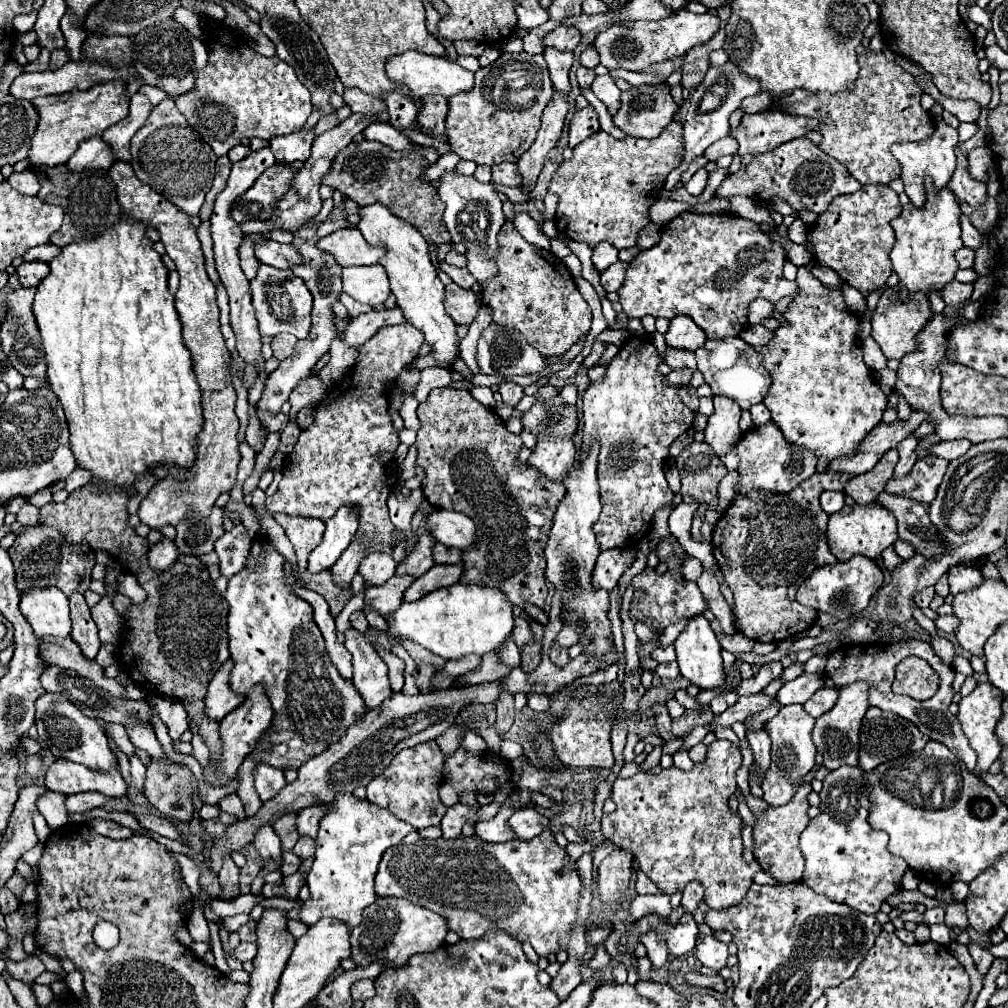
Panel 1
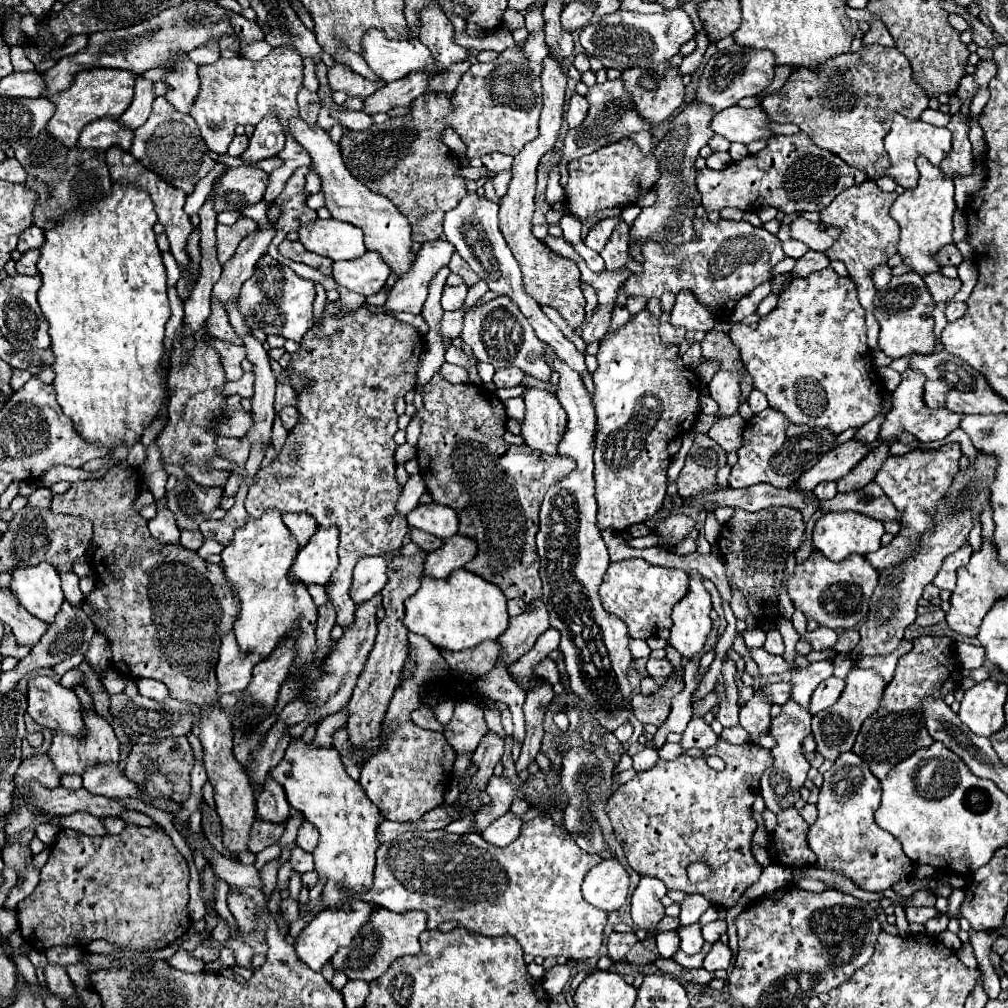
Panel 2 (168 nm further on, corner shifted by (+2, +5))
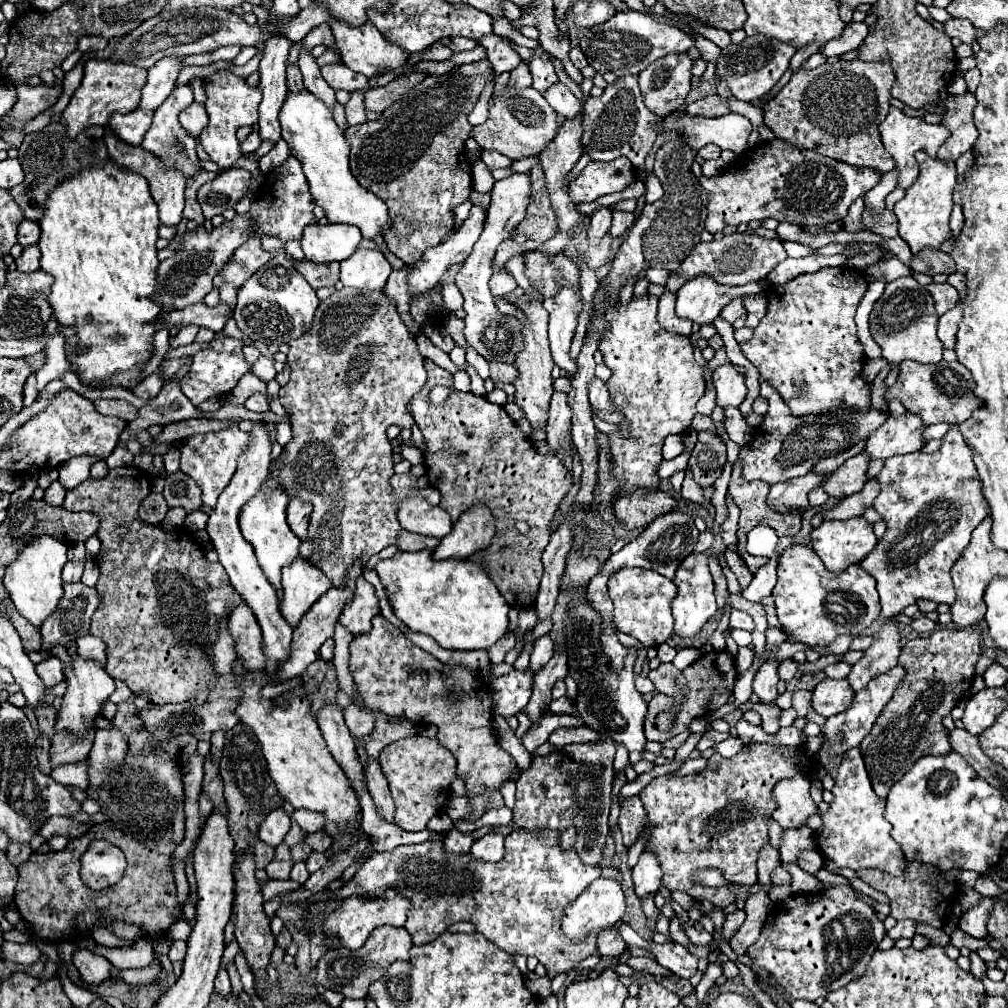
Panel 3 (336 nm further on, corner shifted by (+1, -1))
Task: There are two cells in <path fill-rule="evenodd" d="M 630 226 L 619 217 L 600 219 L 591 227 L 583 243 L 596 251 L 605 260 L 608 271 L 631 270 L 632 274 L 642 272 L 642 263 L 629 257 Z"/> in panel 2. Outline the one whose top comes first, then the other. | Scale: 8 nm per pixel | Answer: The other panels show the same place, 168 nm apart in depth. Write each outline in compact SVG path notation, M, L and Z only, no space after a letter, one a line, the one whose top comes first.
M619 217L600 219L593 227L591 227L587 237L583 240L583 243L593 251L601 253L605 248L605 244L609 242L609 237L613 233L613 229L619 224Z
M620 218L619 224L613 229L609 242L605 248L598 253L605 260L605 267L608 271L617 271L622 269L631 270L632 274L642 272L642 263L638 263L632 257L629 257L630 226Z

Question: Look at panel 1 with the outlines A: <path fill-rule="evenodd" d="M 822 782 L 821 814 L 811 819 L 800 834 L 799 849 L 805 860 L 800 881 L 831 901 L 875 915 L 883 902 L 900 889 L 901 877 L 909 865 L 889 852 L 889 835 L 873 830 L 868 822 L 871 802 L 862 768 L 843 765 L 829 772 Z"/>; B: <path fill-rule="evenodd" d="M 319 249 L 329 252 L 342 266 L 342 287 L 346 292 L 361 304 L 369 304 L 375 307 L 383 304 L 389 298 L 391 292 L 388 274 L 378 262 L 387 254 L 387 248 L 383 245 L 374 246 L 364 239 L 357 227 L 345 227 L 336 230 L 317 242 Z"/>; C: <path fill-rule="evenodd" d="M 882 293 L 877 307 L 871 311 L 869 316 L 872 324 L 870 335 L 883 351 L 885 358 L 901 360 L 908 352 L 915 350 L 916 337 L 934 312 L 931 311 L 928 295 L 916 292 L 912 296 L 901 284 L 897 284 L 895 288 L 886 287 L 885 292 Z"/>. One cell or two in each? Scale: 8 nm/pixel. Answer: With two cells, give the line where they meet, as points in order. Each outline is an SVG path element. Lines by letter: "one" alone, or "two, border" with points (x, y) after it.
A: one
B: two, border (378, 263), (360, 265), (342, 267)
C: one

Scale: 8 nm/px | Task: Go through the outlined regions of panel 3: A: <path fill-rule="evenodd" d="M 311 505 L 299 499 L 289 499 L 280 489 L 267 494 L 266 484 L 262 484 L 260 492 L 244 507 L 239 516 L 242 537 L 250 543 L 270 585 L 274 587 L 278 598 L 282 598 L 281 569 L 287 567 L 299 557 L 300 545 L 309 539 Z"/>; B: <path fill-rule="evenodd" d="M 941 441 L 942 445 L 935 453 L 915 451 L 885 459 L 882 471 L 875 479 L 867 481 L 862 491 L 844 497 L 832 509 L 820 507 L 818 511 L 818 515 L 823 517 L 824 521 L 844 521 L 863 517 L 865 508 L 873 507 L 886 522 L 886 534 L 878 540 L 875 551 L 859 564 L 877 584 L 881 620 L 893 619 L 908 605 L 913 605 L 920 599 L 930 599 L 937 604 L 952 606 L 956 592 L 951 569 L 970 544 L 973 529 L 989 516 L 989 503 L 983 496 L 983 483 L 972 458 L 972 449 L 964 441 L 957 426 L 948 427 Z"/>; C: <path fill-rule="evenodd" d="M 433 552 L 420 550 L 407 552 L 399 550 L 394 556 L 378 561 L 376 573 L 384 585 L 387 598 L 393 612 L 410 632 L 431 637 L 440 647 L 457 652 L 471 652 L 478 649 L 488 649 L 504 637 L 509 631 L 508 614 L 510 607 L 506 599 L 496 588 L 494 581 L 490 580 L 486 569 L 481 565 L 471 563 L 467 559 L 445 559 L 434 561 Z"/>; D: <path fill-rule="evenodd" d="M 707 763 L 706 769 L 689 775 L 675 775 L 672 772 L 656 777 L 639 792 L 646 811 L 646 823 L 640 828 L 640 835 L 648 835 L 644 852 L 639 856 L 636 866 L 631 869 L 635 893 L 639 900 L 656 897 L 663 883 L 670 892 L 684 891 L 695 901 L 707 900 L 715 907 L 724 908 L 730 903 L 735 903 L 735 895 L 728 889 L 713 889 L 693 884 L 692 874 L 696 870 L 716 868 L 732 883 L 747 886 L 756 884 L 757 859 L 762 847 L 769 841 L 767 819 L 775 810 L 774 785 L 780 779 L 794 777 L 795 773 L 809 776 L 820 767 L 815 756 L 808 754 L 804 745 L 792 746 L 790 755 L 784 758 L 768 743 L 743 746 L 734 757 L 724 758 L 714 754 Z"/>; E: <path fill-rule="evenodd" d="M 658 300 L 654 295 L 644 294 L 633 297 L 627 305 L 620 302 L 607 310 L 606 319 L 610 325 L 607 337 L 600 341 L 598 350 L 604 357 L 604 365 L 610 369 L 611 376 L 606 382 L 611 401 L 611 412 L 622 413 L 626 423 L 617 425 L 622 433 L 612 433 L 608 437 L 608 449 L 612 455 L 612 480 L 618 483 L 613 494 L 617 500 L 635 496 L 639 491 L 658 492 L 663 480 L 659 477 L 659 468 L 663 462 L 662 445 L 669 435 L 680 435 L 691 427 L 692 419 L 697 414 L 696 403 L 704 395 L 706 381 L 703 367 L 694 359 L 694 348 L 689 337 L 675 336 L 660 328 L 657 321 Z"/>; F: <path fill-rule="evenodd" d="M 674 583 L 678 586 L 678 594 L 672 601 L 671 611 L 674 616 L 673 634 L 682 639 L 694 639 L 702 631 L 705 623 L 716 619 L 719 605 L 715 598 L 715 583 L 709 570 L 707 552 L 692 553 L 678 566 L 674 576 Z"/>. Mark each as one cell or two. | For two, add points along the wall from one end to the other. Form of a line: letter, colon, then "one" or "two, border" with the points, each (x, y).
A: two, border (289, 499), (285, 507), (286, 522), (289, 528), (303, 541)
B: two, border (875, 478), (879, 492), (872, 503), (873, 506)
C: one
D: two, border (644, 852), (650, 851), (657, 859), (663, 882)
E: one
F: one

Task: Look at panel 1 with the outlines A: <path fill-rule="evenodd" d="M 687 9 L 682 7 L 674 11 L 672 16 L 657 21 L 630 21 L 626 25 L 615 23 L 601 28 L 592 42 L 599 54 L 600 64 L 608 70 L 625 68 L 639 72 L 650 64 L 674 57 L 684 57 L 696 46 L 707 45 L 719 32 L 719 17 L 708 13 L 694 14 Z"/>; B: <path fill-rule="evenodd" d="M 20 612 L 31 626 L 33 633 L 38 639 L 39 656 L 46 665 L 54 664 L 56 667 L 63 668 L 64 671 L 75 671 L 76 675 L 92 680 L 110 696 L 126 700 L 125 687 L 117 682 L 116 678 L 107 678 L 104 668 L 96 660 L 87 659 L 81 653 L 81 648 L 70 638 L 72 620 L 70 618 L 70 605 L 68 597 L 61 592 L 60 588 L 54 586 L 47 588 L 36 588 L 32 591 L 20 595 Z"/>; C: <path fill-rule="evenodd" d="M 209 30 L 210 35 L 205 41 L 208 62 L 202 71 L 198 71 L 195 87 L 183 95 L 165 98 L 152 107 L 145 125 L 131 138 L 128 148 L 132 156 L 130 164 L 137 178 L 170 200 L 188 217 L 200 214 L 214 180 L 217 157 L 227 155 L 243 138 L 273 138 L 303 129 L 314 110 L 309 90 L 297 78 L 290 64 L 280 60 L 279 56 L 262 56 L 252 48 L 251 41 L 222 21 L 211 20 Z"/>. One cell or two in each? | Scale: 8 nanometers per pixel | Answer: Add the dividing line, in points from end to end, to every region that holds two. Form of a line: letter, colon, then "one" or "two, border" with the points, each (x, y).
A: one
B: two, border (69, 637), (56, 638), (48, 636), (38, 639)
C: two, border (173, 98), (174, 106), (218, 156)

